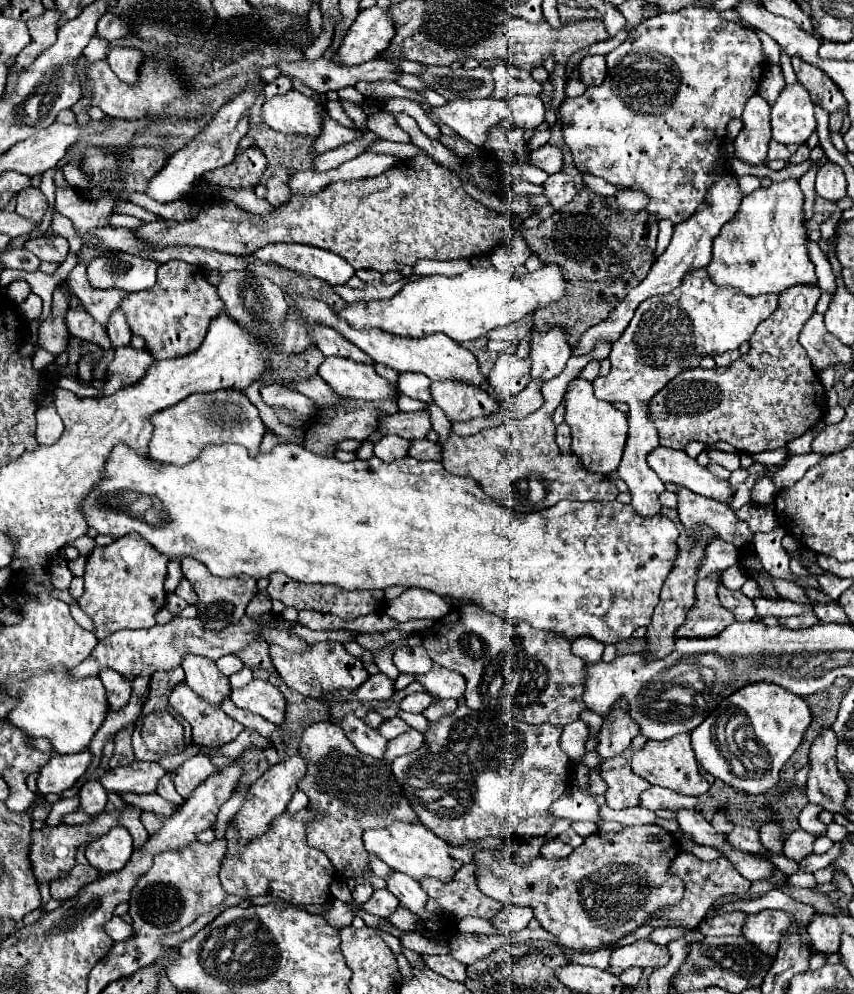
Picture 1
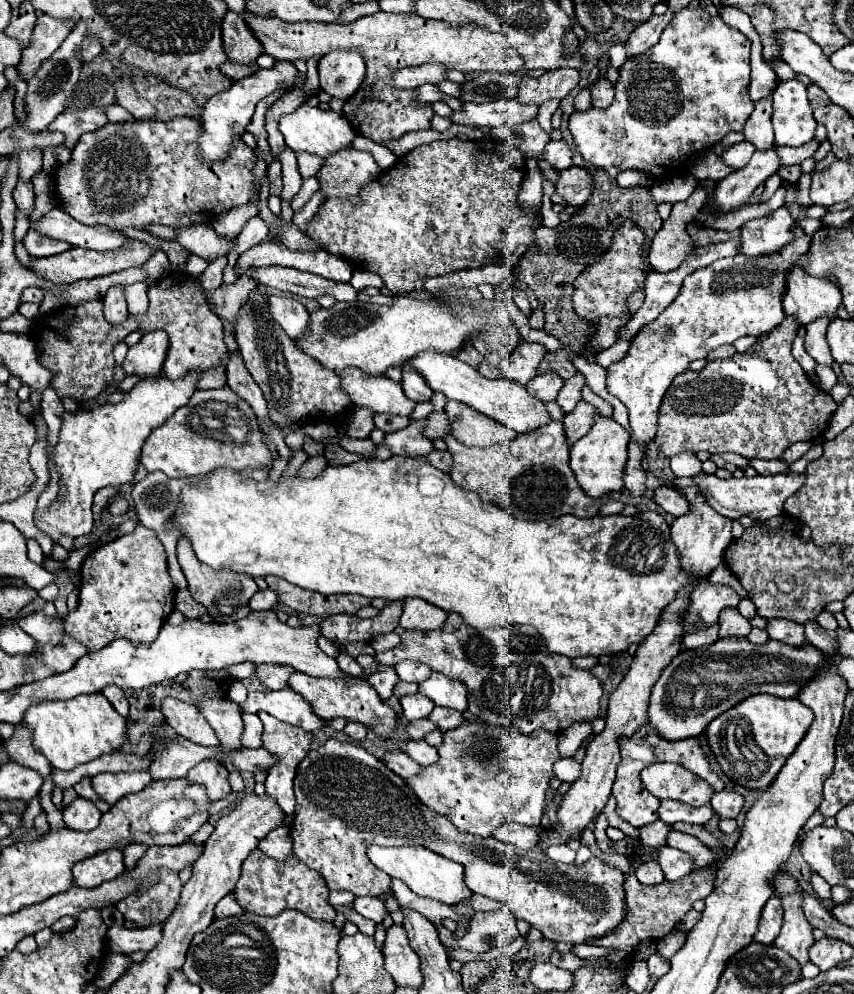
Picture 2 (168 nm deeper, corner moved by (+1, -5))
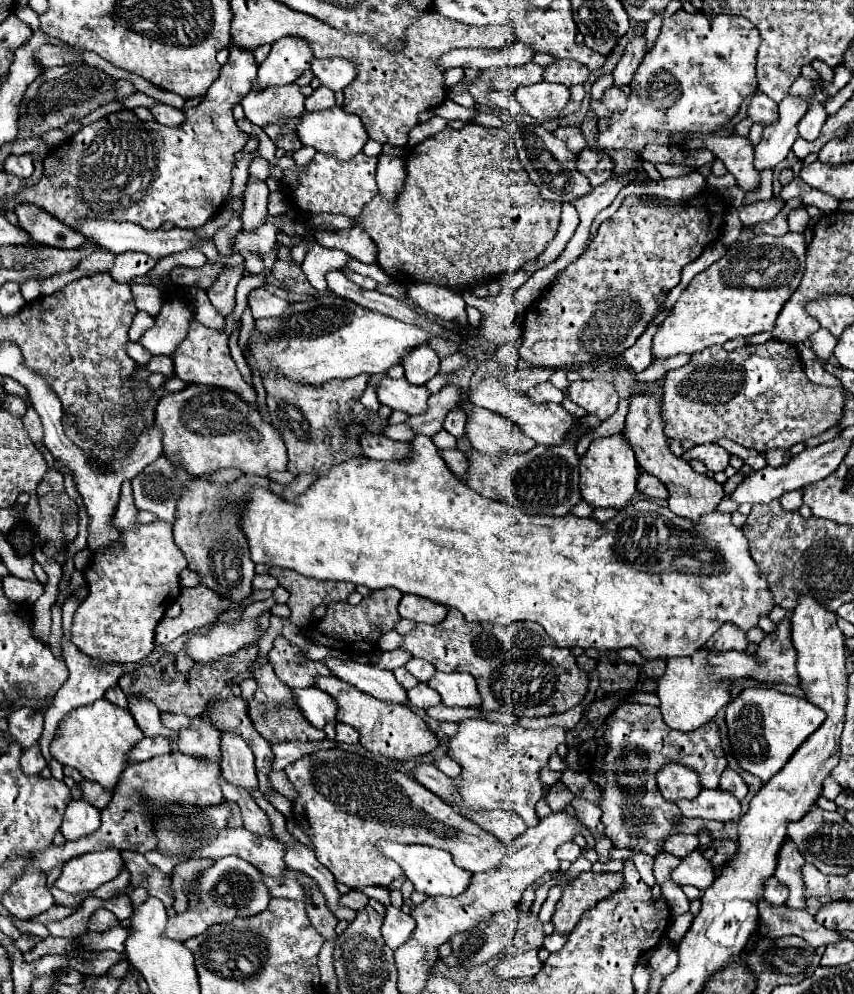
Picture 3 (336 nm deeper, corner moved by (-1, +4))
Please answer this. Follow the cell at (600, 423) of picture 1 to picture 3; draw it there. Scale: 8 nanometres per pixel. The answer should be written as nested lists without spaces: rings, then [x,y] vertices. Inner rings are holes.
[[[611,435],[611,437],[591,441],[591,447],[581,459],[579,469],[581,469],[581,477],[579,477],[581,499],[591,507],[623,509],[635,495],[639,467],[637,467],[633,449],[625,445],[621,435]]]

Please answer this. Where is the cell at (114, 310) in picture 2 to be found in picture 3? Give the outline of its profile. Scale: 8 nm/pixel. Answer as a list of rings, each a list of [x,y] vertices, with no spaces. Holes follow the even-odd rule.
[[[125,251],[117,255],[117,261],[111,273],[117,283],[129,283],[133,277],[147,275],[155,265],[157,265],[157,259],[153,257],[147,257],[139,251]]]

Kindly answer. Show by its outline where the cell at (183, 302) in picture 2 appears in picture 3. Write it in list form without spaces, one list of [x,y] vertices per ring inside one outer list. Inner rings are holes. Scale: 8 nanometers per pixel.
[[[197,321],[191,323],[191,329],[185,337],[185,341],[177,347],[177,351],[173,353],[173,361],[175,361],[175,375],[185,381],[185,383],[199,383],[199,385],[211,385],[211,387],[221,387],[221,389],[229,389],[233,393],[237,393],[243,401],[247,401],[251,407],[259,409],[257,403],[257,393],[253,389],[253,385],[245,383],[237,365],[233,363],[231,355],[229,355],[229,345],[227,345],[227,335],[217,331],[217,329],[209,329]]]

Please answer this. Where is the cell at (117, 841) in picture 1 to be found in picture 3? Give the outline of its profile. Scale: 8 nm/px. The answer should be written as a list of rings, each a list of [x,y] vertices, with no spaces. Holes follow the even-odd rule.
[[[117,849],[85,853],[73,857],[63,865],[61,877],[55,881],[55,887],[67,893],[93,891],[103,883],[115,879],[123,869],[123,859]]]

